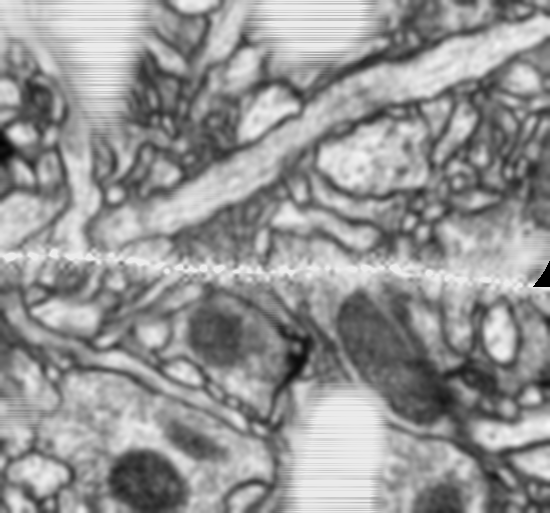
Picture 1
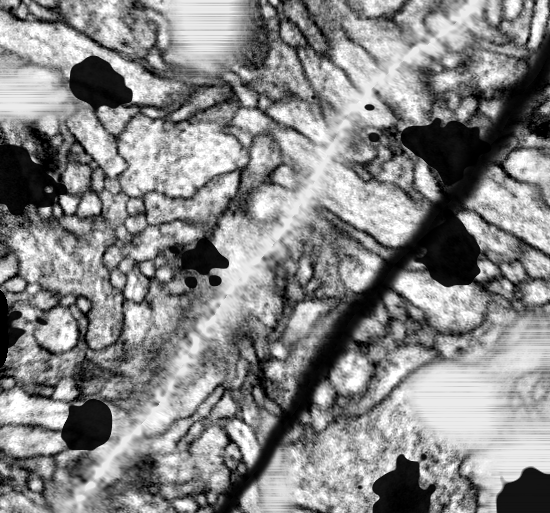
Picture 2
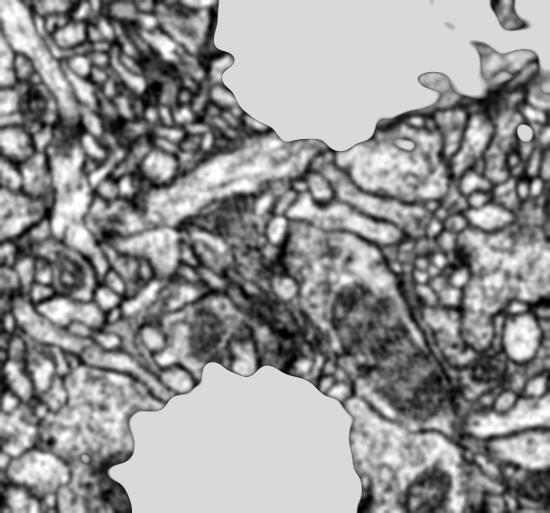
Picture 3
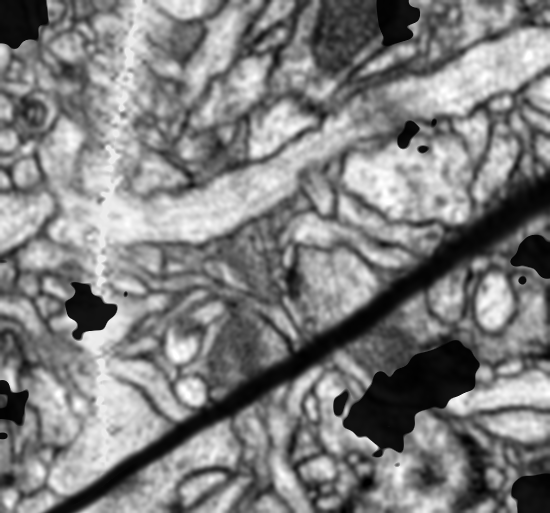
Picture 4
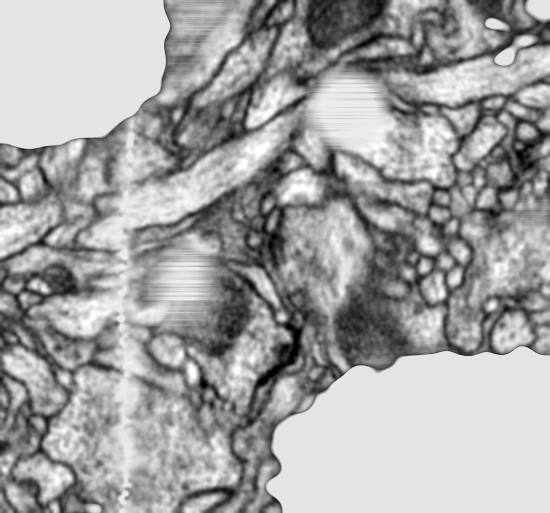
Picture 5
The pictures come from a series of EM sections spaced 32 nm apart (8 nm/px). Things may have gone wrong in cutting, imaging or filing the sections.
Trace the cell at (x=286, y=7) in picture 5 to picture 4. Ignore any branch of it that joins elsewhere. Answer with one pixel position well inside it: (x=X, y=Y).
(x=281, y=33)

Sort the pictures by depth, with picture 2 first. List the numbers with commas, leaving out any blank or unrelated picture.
2, 5, 4, 1, 3

